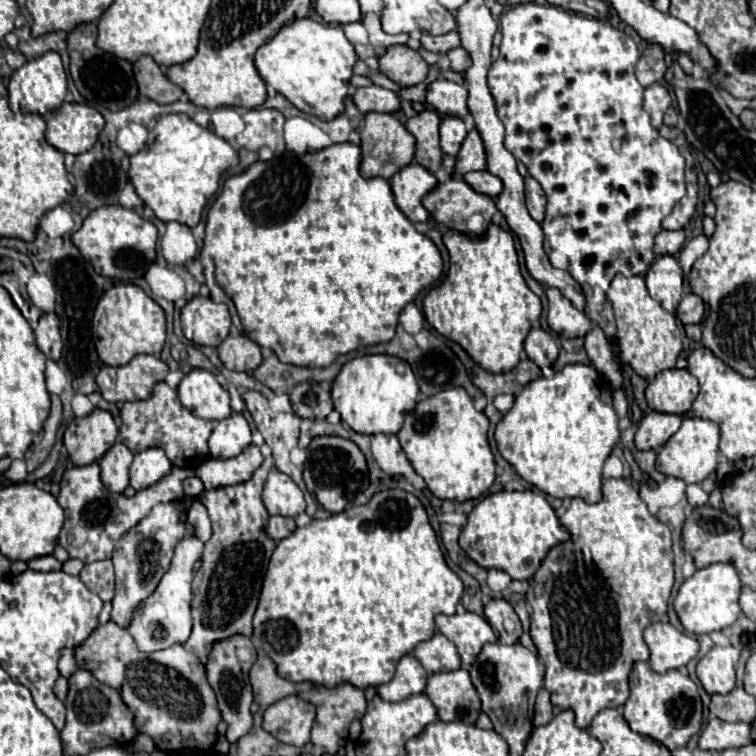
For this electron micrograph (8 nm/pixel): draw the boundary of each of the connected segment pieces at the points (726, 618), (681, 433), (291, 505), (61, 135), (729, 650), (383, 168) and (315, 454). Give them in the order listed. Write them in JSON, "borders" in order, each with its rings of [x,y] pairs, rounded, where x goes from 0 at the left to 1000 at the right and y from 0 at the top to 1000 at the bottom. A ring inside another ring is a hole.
{"borders":[[[[939,746],[929,754],[921,754],[913,765],[907,765],[892,791],[892,807],[913,839],[939,839],[944,833],[955,833],[971,825],[984,810],[976,802],[981,770],[968,746]]],[[[905,553],[899,569],[878,587],[876,598],[870,601],[868,619],[881,630],[905,635],[907,640],[923,640],[947,622],[950,585],[952,585],[952,569],[947,558],[929,553]]],[[[365,619],[354,627],[347,661],[357,680],[392,685],[405,673],[401,649],[392,643],[392,638],[384,630],[373,627]]],[[[85,135],[61,153],[61,185],[79,201],[108,204],[119,198],[138,169],[138,156],[114,138]]],[[[944,854],[921,884],[921,892],[937,918],[963,918],[974,907],[979,860],[971,854]]],[[[487,148],[481,156],[481,169],[476,172],[479,183],[479,217],[476,217],[476,230],[481,235],[519,235],[529,222],[542,217],[548,212],[548,193],[550,183],[532,167],[532,161],[521,151],[500,151],[500,148]]],[[[447,577],[418,579],[407,590],[402,638],[407,651],[418,656],[421,667],[429,675],[439,680],[452,677],[474,651],[481,651],[487,646],[487,619],[484,619],[481,601],[476,598],[476,593],[471,593],[471,587],[455,579],[447,579]]]]}

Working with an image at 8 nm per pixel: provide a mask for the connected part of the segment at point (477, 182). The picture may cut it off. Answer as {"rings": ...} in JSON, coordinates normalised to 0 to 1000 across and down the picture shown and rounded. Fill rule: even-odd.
{"rings":[[[635,225],[635,228],[616,228],[614,238],[635,257],[646,257],[651,262],[656,262],[664,254],[664,238],[653,230],[648,230],[646,225]]]}

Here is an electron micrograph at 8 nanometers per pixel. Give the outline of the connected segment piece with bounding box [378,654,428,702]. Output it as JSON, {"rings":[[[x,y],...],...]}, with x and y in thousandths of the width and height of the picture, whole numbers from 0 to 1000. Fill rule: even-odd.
{"rings":[[[537,865],[526,876],[526,884],[524,884],[521,897],[516,902],[505,905],[500,910],[500,918],[503,918],[505,926],[529,929],[529,926],[534,926],[540,921],[548,921],[548,918],[561,915],[563,899],[566,899],[566,892],[558,884],[558,878],[545,865]]]}

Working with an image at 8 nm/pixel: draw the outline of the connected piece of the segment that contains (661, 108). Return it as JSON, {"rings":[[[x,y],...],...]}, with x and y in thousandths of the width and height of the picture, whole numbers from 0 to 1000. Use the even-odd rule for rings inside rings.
{"rings":[[[862,111],[852,122],[852,143],[862,156],[862,167],[873,169],[876,167],[876,153],[886,140],[886,124],[878,111]]]}

